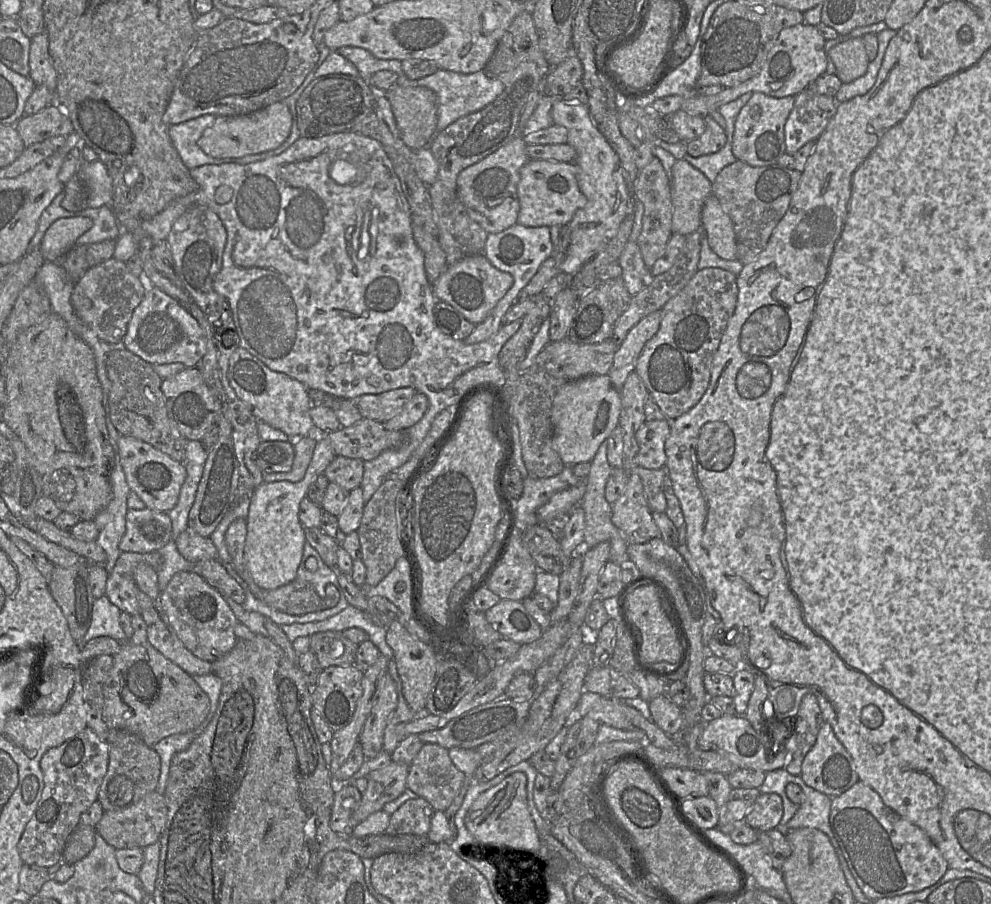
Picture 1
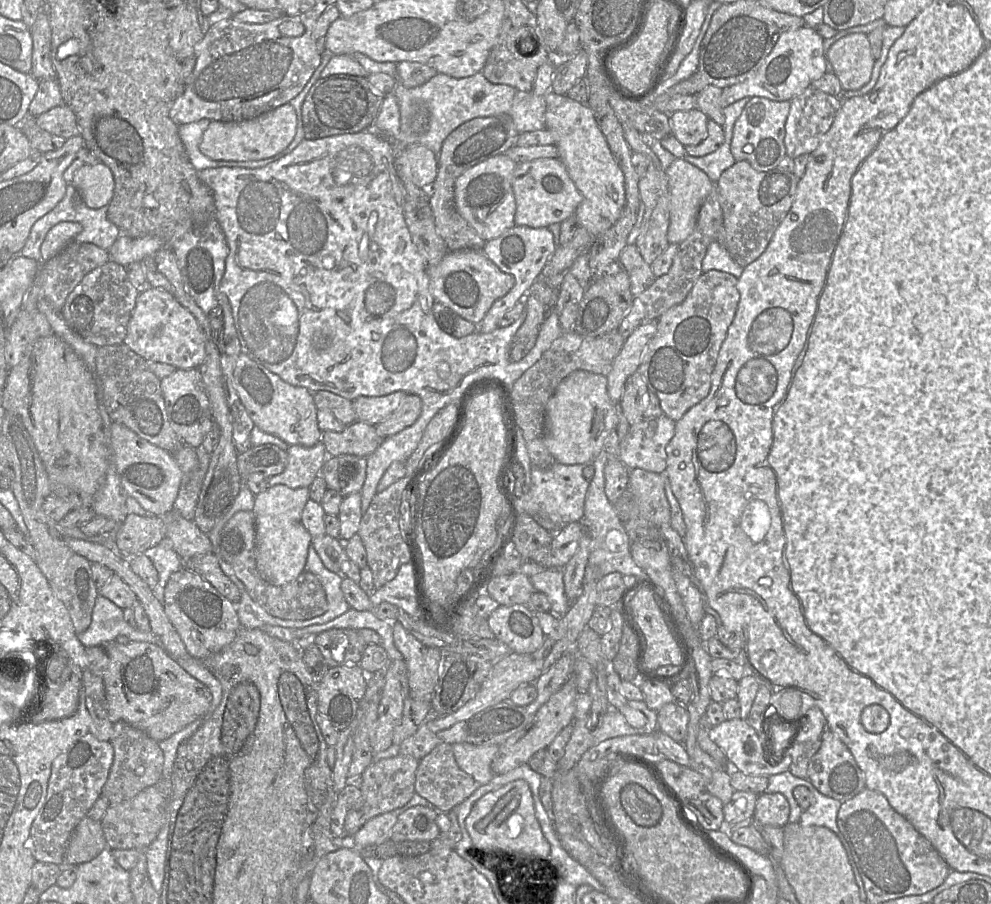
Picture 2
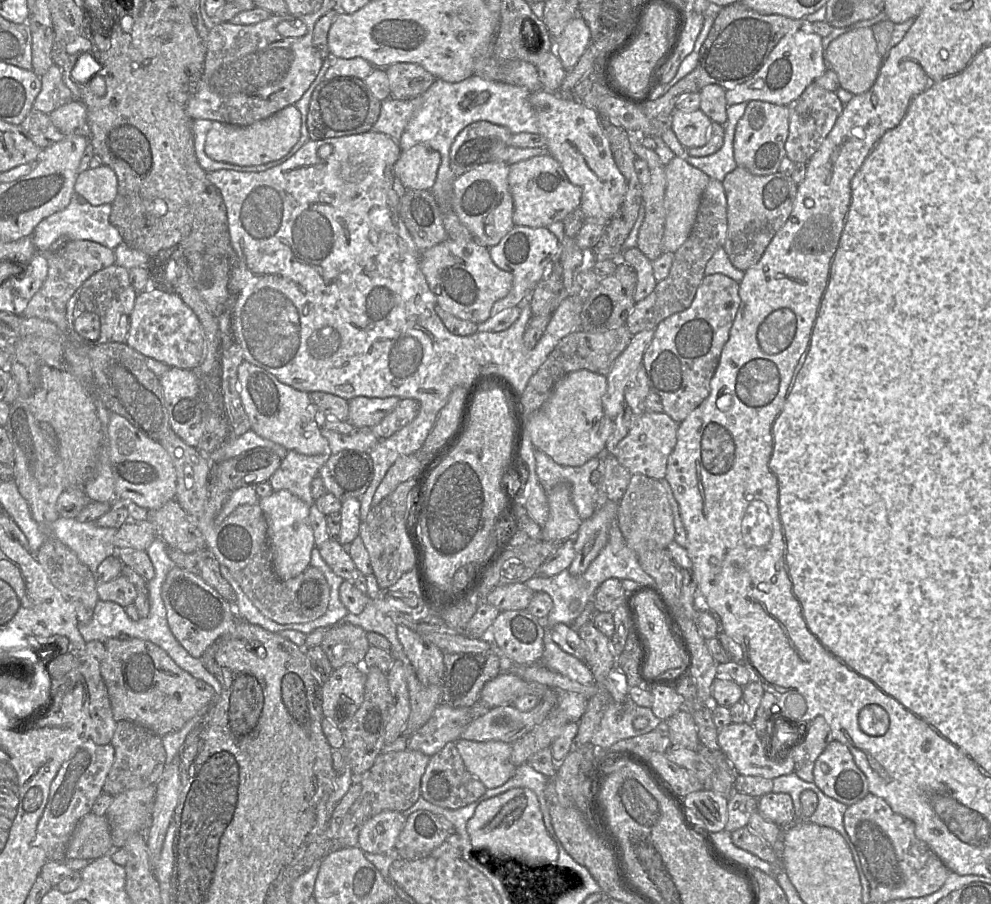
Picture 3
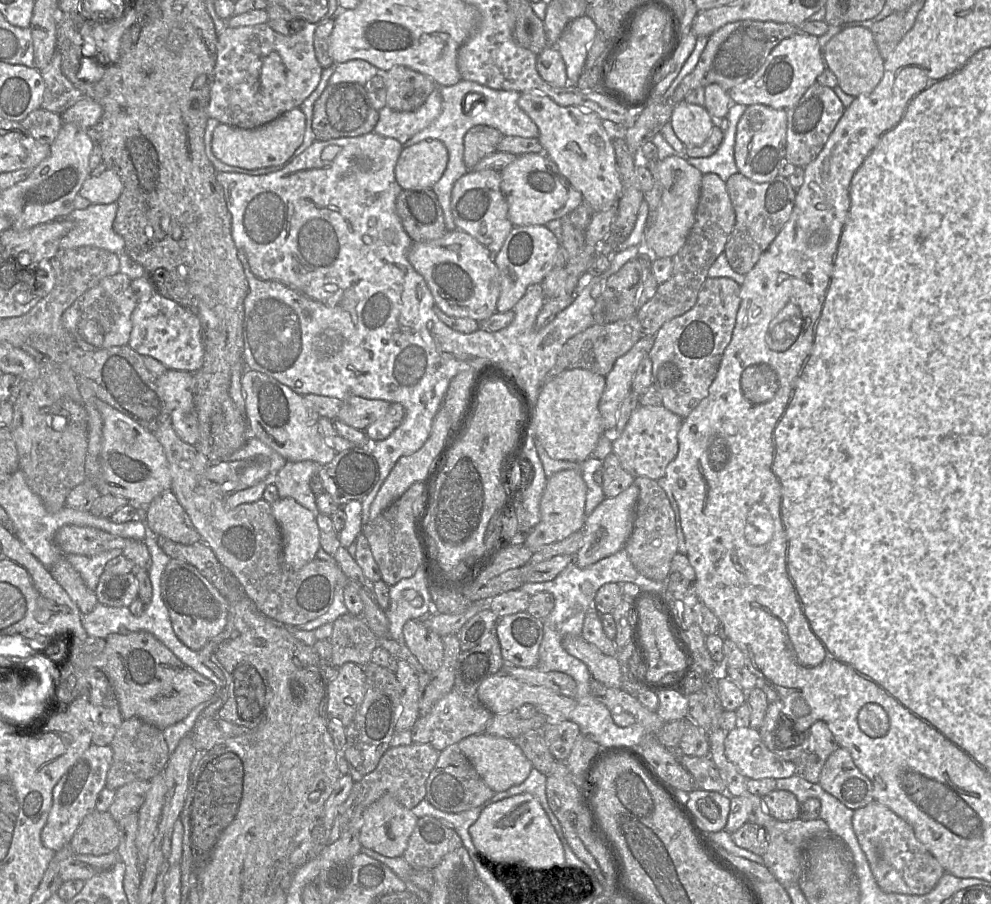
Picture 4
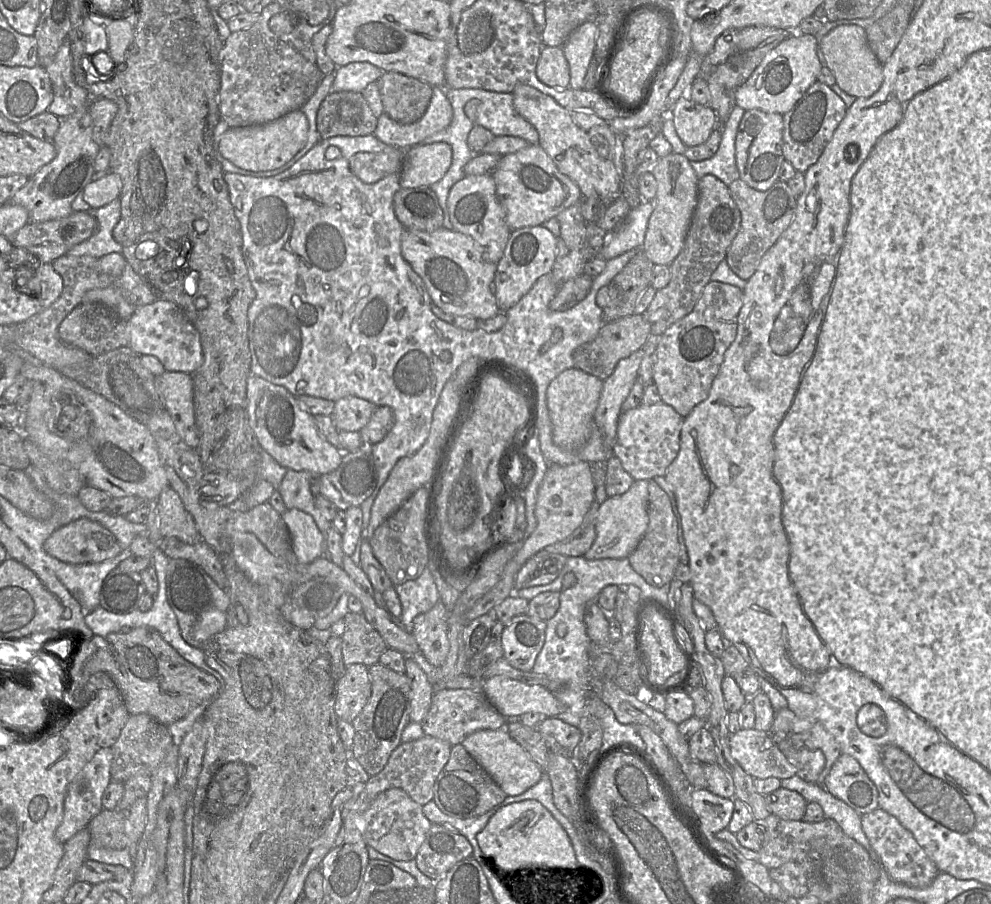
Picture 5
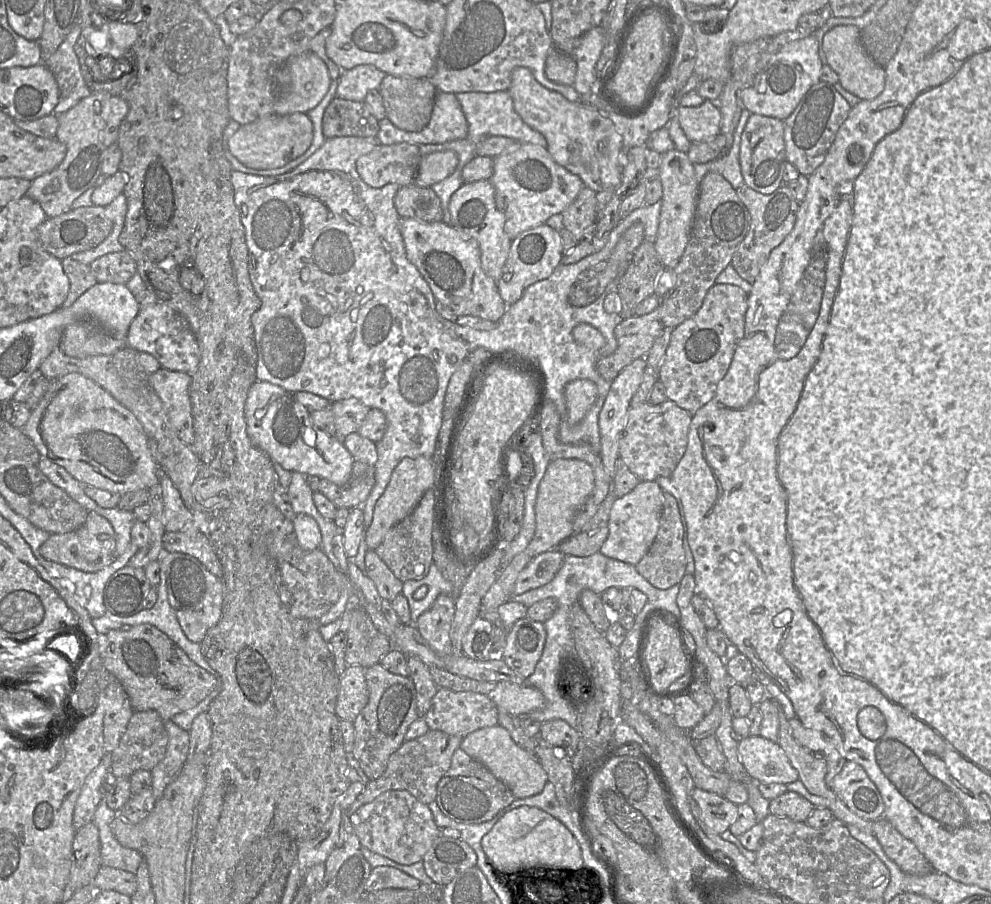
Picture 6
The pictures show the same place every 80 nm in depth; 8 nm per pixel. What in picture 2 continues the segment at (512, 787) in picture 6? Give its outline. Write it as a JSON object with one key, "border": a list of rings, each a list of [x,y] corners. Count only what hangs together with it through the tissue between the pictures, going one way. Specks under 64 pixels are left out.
{"border":[[[452,744],[455,761],[459,768],[470,775],[479,785],[489,783],[495,776],[491,763],[499,745]]]}

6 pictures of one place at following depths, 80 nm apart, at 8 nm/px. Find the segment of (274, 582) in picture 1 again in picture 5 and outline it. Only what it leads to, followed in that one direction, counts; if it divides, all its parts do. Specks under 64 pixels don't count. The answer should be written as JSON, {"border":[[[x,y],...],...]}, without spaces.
{"border":[[[291,508],[282,514],[282,518],[291,535],[293,552],[300,563],[310,563],[322,556],[324,536],[309,513]]]}

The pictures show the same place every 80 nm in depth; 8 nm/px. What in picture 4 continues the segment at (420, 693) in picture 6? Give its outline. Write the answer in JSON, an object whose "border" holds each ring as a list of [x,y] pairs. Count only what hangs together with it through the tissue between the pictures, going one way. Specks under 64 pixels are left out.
{"border":[[[399,659],[395,675],[402,688],[402,710],[395,732],[411,730],[420,717],[418,673],[407,661]]]}

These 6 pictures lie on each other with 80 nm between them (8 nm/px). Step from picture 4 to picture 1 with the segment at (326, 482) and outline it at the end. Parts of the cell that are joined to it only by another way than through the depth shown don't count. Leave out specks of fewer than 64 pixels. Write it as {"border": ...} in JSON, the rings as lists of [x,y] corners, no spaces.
{"border":[[[335,456],[327,466],[324,475],[329,482],[334,482],[345,491],[361,486],[364,461],[361,459]]]}

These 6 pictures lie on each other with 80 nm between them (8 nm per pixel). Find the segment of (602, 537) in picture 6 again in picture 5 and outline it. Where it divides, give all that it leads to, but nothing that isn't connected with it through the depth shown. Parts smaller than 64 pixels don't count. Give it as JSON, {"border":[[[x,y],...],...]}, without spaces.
{"border":[[[593,502],[583,523],[573,533],[561,541],[548,545],[543,550],[568,557],[583,556],[596,538],[596,515],[600,505]]]}

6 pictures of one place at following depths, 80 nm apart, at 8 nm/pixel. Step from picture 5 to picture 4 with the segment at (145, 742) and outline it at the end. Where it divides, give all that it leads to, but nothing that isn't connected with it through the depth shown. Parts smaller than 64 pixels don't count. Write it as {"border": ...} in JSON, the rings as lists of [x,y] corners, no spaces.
{"border":[[[139,718],[123,720],[110,746],[113,759],[106,778],[106,787],[115,791],[132,781],[150,781],[164,771],[170,758],[163,730]]]}

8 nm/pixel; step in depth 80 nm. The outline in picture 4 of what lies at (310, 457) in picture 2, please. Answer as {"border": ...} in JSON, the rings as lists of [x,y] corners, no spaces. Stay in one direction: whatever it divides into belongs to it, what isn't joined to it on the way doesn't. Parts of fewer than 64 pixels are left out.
{"border":[[[311,460],[287,463],[271,477],[279,492],[280,498],[293,498],[299,504],[309,509],[316,517],[320,514],[316,507],[316,496],[310,488],[311,477],[321,466]]]}

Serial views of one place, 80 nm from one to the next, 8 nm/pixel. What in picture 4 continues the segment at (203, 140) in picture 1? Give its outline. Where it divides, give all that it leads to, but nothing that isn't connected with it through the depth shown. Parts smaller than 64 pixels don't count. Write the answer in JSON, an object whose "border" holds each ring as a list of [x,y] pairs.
{"border":[[[293,108],[277,119],[257,128],[242,129],[218,124],[212,136],[212,152],[225,164],[245,169],[276,166],[287,161],[303,142],[306,117],[302,110]]]}

